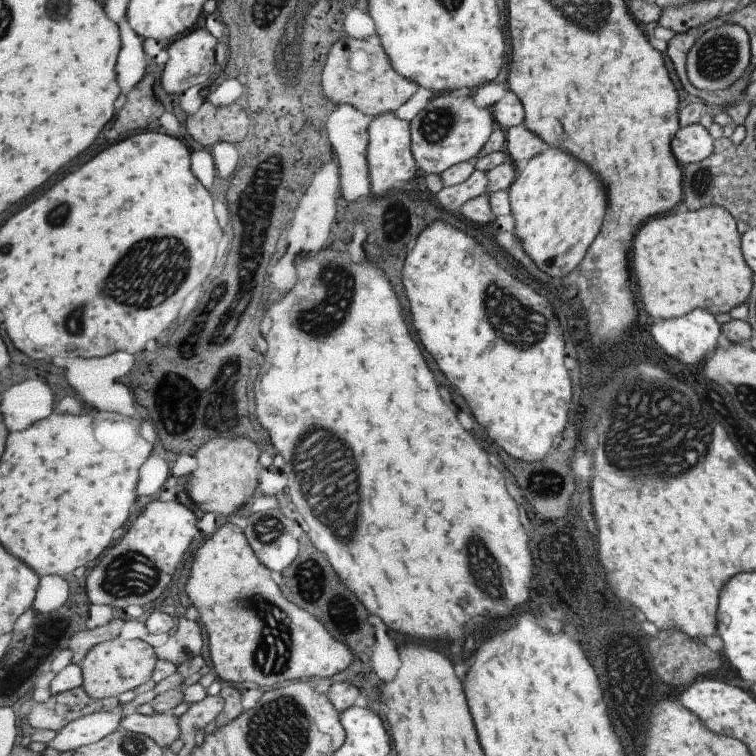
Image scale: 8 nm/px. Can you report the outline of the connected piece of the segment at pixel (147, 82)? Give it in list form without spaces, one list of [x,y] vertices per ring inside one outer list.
[[[146,74],[143,82],[135,86],[133,92],[127,96],[129,100],[127,100],[125,108],[119,112],[119,116],[115,120],[116,132],[125,136],[133,130],[143,131],[151,122],[161,118],[165,108],[155,98],[153,86],[155,86],[155,76],[153,74]]]

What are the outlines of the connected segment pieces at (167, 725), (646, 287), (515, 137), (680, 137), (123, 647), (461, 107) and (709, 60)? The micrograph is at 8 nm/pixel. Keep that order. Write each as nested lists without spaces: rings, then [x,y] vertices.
[[[154,712],[152,715],[135,713],[126,716],[122,726],[130,731],[155,739],[163,748],[171,746],[181,736],[179,717],[168,712]]]
[[[715,204],[687,210],[685,220],[683,214],[653,218],[641,228],[641,232],[637,232],[637,244],[633,244],[633,274],[639,296],[643,298],[643,310],[653,318],[677,318],[693,309],[705,309],[714,317],[728,313],[731,308],[746,302],[752,287],[752,273],[740,251],[740,234],[735,229],[735,219]]]
[[[524,125],[509,130],[508,154],[510,160],[518,167],[545,153],[547,148],[549,146]]]
[[[698,122],[679,127],[670,140],[672,155],[681,167],[709,156],[712,146],[713,141],[707,129]]]
[[[120,636],[98,644],[81,662],[84,689],[94,699],[112,699],[123,692],[135,690],[143,682],[151,680],[159,660],[156,648],[141,639],[123,639]]]
[[[467,92],[434,97],[411,122],[412,152],[422,174],[442,175],[453,166],[475,161],[493,135],[495,120],[486,108],[477,108]]]
[[[732,23],[703,31],[701,34],[696,37],[686,54],[686,75],[689,82],[699,90],[717,92],[741,80],[747,71],[750,41],[743,28]]]

